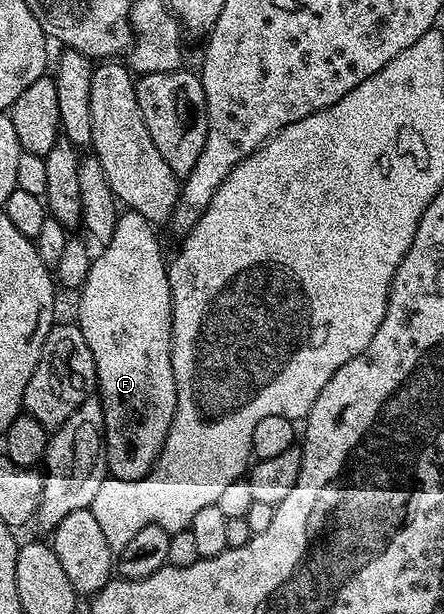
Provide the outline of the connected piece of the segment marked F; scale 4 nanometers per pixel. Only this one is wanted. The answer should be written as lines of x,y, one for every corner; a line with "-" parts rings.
124,209
117,220
117,228
113,236
102,247
103,250
91,262
87,275
83,278
83,291
79,294
79,319
77,325
81,336
85,336
85,344
89,344
89,352
93,352
95,365
95,381
97,383
97,397
103,405
103,419
105,432
103,440
107,448
107,473
110,477
121,480
141,480
159,459
161,448
165,444
165,436
173,424
173,416
177,408
177,384
173,376
173,360
171,359
171,285
167,279
168,259
163,259
163,246
155,235
156,223
145,220
136,210

